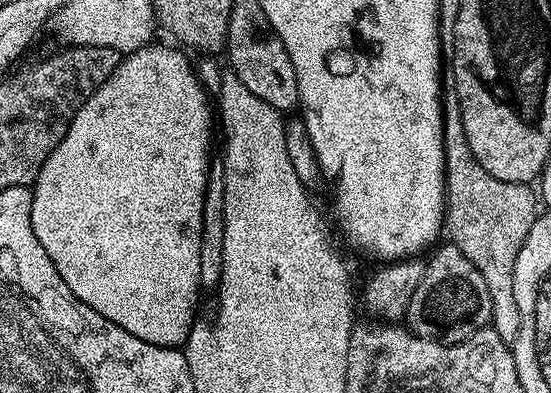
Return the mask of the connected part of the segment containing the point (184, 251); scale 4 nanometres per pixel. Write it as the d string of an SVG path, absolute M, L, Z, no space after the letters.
M159 41L152 42L146 47L137 49L130 53L124 54L118 65L113 69L113 73L103 84L100 85L94 93L91 94L81 105L81 109L77 109L77 113L73 117L73 121L69 125L69 129L65 133L65 137L61 137L61 141L53 149L53 153L49 153L49 157L41 165L39 175L31 187L31 220L33 221L33 233L37 237L37 241L41 241L45 253L49 253L49 261L53 261L53 265L57 269L57 273L61 273L61 281L65 281L65 285L69 285L69 289L84 303L89 305L89 309L97 309L97 313L101 313L101 317L105 317L109 321L113 321L113 325L121 325L121 329L125 329L125 333L133 333L133 337L141 337L141 341L149 341L149 345L161 345L162 347L182 348L186 344L189 333L193 330L197 316L195 316L195 306L199 303L199 294L201 288L199 278L201 277L201 213L205 205L205 189L207 188L207 174L211 171L213 156L211 156L211 115L213 119L213 103L209 98L209 92L199 80L196 68L191 67L191 63L182 55L182 50L174 51L171 47L162 47Z

